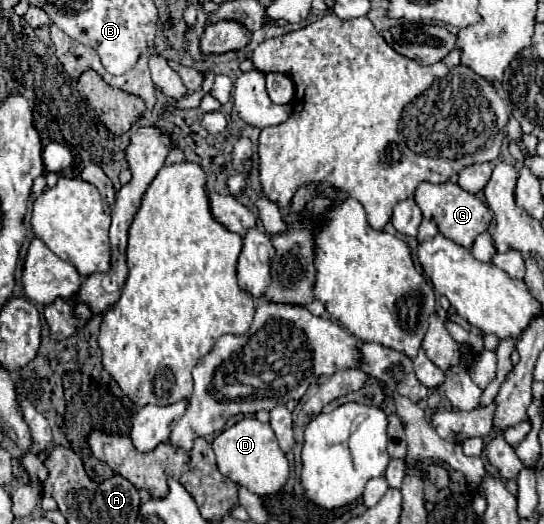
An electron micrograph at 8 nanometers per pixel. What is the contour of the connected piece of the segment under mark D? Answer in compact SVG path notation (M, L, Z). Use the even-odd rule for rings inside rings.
M243 418L233 426L225 428L213 440L213 450L217 456L219 472L229 480L233 480L235 484L249 488L253 494L259 496L275 494L283 488L283 484L289 478L289 462L281 452L281 448L277 446L273 428L265 422L259 422L257 418Z

